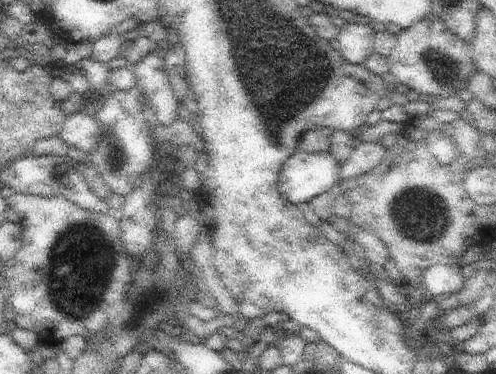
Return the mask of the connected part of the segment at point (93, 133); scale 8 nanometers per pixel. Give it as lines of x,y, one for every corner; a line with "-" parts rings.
91,108
71,114
62,125
58,136
69,146
89,155
98,142
101,126
94,120

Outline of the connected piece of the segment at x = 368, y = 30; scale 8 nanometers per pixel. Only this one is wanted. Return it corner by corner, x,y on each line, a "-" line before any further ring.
345,22
339,29
335,46
348,62
361,65
374,52
375,33
371,25

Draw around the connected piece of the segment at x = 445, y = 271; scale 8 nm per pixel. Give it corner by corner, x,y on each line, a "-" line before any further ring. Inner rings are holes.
434,264
424,270
421,286
425,288
434,298
441,298
452,293
460,292
466,284
467,278
462,276
458,264
444,265

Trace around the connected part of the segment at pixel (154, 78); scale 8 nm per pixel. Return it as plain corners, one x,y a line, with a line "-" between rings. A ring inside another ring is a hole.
158,46
149,52
134,71
138,88
154,110
152,124
170,125
180,118
182,106
168,78
163,49

